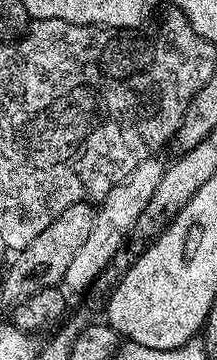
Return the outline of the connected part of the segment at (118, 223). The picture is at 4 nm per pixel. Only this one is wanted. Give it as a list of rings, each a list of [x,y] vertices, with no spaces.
[[[159,157],[141,161],[141,165],[137,165],[137,169],[129,173],[129,177],[125,177],[125,181],[109,189],[107,196],[98,204],[89,237],[81,245],[81,250],[73,256],[69,269],[65,269],[62,286],[68,292],[86,292],[94,279],[111,264],[116,253],[124,250],[125,244],[131,238],[131,231],[137,225],[137,217],[141,217],[145,205],[149,205],[154,191],[157,190],[157,184],[163,176],[164,166],[164,160],[159,160]]]

